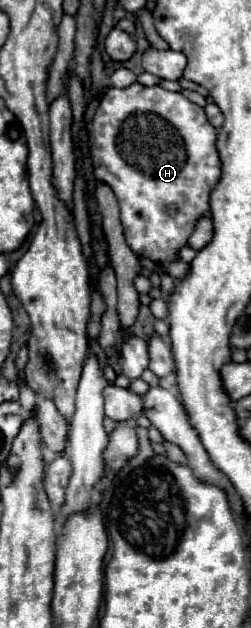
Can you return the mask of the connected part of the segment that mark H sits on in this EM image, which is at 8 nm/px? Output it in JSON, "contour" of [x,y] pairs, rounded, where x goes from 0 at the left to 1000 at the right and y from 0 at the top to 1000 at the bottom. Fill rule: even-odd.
{"contour":[[[534,132],[502,142],[462,142],[462,139],[430,139],[382,180],[375,180],[375,189],[367,189],[367,260],[375,260],[375,275],[382,275],[382,288],[414,288],[446,298],[462,317],[470,317],[470,326],[478,326],[478,349],[486,349],[486,361],[494,361],[494,377],[502,377],[502,387],[518,390],[518,396],[542,403],[542,406],[566,406],[566,409],[590,409],[606,412],[614,419],[629,422],[653,422],[661,416],[693,416],[709,412],[709,396],[749,390],[749,377],[757,371],[773,368],[773,355],[789,346],[805,346],[813,339],[829,339],[829,317],[837,317],[837,304],[853,301],[853,295],[869,291],[876,285],[876,247],[861,240],[861,205],[829,196],[821,183],[813,183],[813,174],[765,161],[749,161],[725,148],[685,148],[685,145],[661,145],[653,139],[637,135],[614,135],[614,139],[574,139],[558,132]]]}

